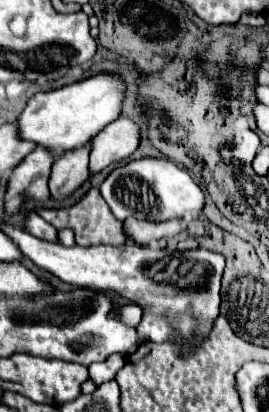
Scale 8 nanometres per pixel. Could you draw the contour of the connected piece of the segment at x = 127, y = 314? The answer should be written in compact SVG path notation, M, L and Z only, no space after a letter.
M126 305L126 307L122 307L122 319L130 325L130 327L136 327L138 323L140 323L140 319L142 319L142 307L140 305Z

